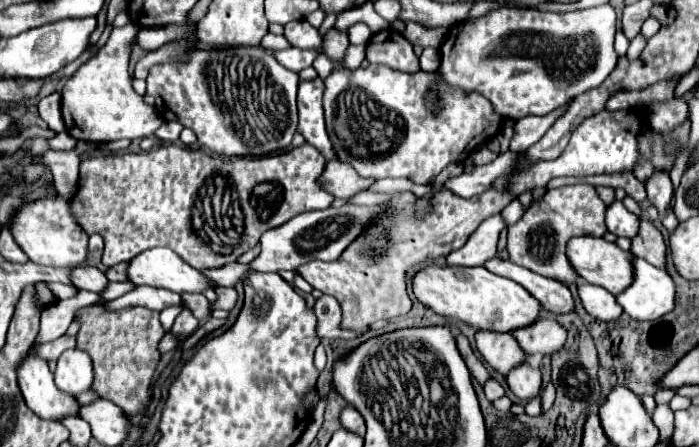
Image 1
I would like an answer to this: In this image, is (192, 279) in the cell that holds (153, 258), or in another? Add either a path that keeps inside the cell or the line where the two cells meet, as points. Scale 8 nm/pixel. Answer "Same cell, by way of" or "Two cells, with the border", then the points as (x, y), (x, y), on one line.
Same cell, by way of (190, 279)

